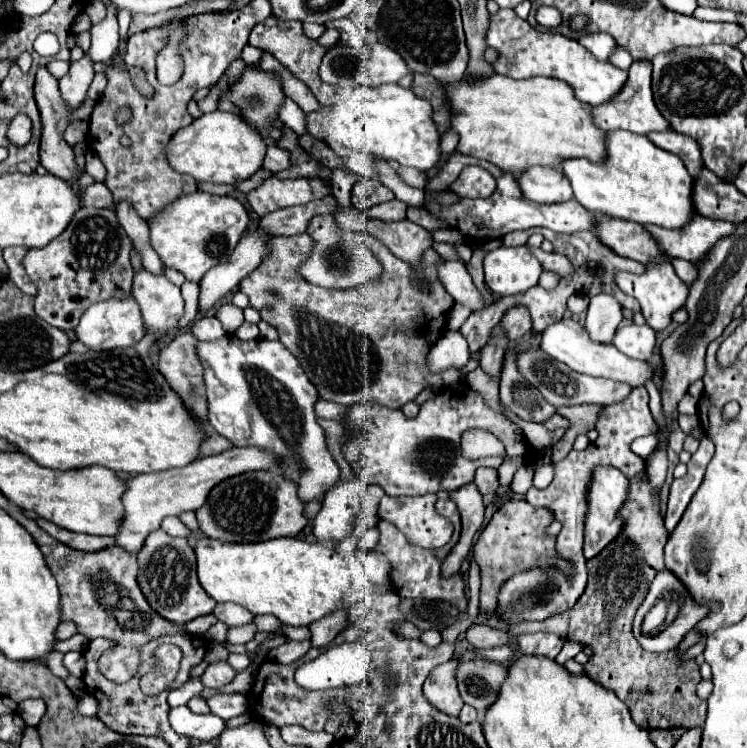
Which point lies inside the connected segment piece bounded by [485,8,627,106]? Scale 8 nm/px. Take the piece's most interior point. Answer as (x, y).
(522, 51)

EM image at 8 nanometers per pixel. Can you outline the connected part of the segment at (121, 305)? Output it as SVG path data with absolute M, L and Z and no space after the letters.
M133 298L107 300L107 302L97 302L85 310L79 326L75 328L75 336L89 350L115 350L115 348L129 348L137 344L145 336L145 326L139 306L135 304Z

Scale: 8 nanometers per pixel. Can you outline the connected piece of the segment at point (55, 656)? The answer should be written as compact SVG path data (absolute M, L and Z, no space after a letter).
M51 652L49 658L47 658L47 668L59 676L61 680L65 680L69 676L69 670L63 666L63 654L61 652Z

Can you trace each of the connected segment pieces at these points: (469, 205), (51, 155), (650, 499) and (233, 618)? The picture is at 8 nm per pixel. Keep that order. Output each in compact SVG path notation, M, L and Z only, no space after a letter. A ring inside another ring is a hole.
M453 154L443 168L437 172L435 178L431 178L425 186L425 208L431 212L431 216L435 216L437 220L445 222L449 228L457 230L467 244L477 246L485 240L497 240L503 238L507 232L513 230L527 230L527 228L535 228L535 226L545 226L553 232L563 232L563 234L573 234L579 230L593 230L593 214L587 212L585 208L581 208L581 204L577 204L577 200L567 200L561 204L539 204L539 202L531 202L527 200L521 190L517 180L513 178L513 174L501 172L495 164L489 164L487 160L477 160L473 156L465 156L465 154ZM467 164L479 164L481 168L489 170L493 174L493 178L497 180L497 190L485 198L485 200L469 200L469 198L459 198L457 204L451 206L441 206L435 200L435 194L441 192L449 192L449 186L457 180L459 172L463 170L463 166Z
M41 68L37 72L37 80L35 80L35 102L39 106L39 112L41 112L41 124L43 124L43 130L41 130L41 164L57 178L63 178L63 180L75 180L77 176L77 166L75 166L75 160L73 160L73 148L65 142L63 138L63 132L65 128L69 126L69 122L73 118L81 118L81 116L91 116L93 112L93 106L95 102L93 100L85 100L81 104L81 108L73 110L73 116L69 116L69 120L65 120L65 104L61 104L61 92L59 92L59 82L57 78L53 78L47 68Z
M647 474L641 476L641 480L629 480L629 500L623 504L619 516L625 528L621 528L621 536L617 536L617 540L607 544L595 558L587 560L589 584L577 604L571 610L549 616L543 622L511 622L509 632L511 636L551 632L591 646L595 654L585 664L585 674L607 690L613 690L629 706L633 722L645 730L703 726L707 702L695 692L701 682L695 660L687 662L687 668L677 668L675 652L645 652L633 636L633 616L645 600L653 576L659 570L665 570L663 546L669 536Z
M217 604L217 608L213 610L213 614L217 616L217 620L225 622L227 626L241 626L241 624L249 624L253 622L253 614L247 608L241 608L239 604Z

